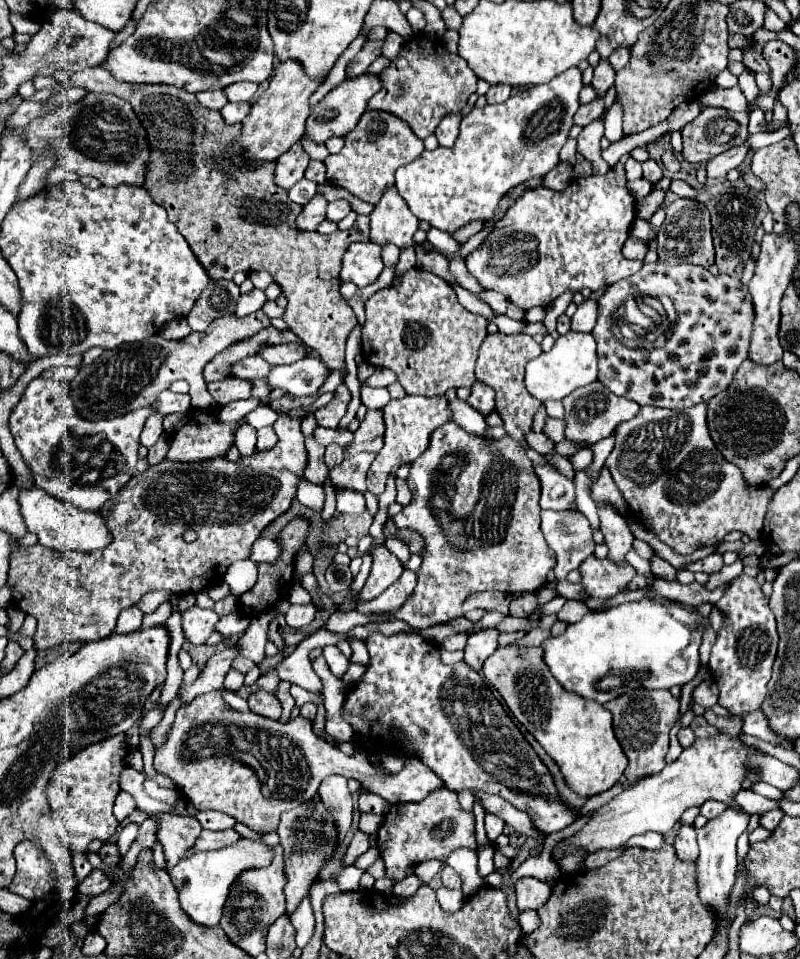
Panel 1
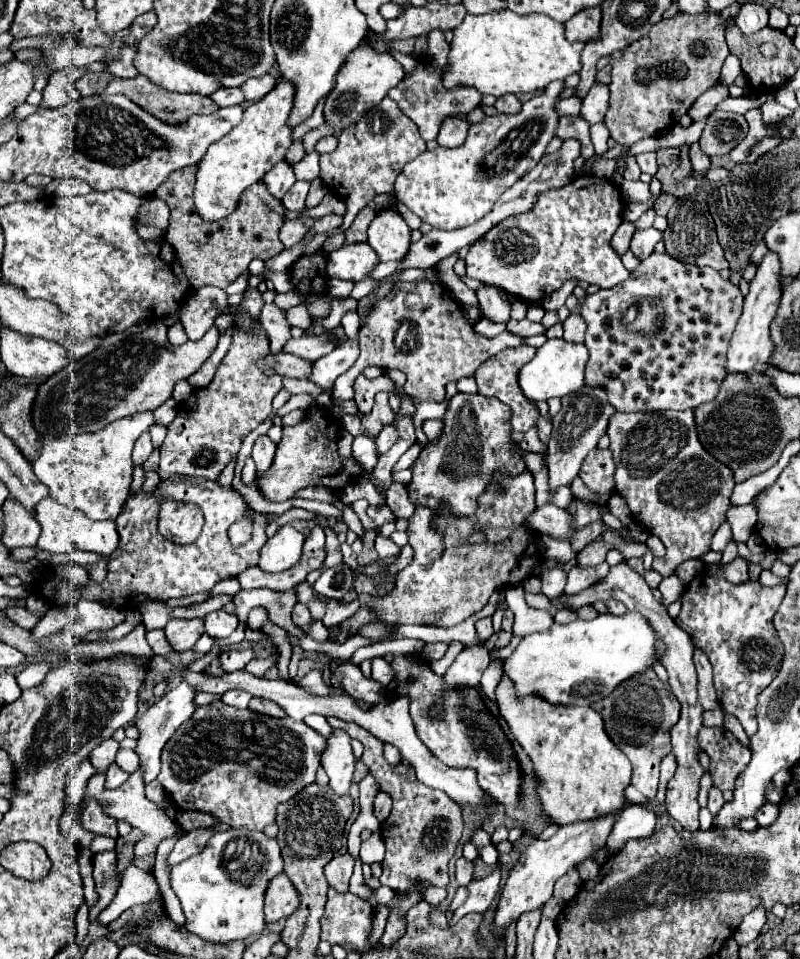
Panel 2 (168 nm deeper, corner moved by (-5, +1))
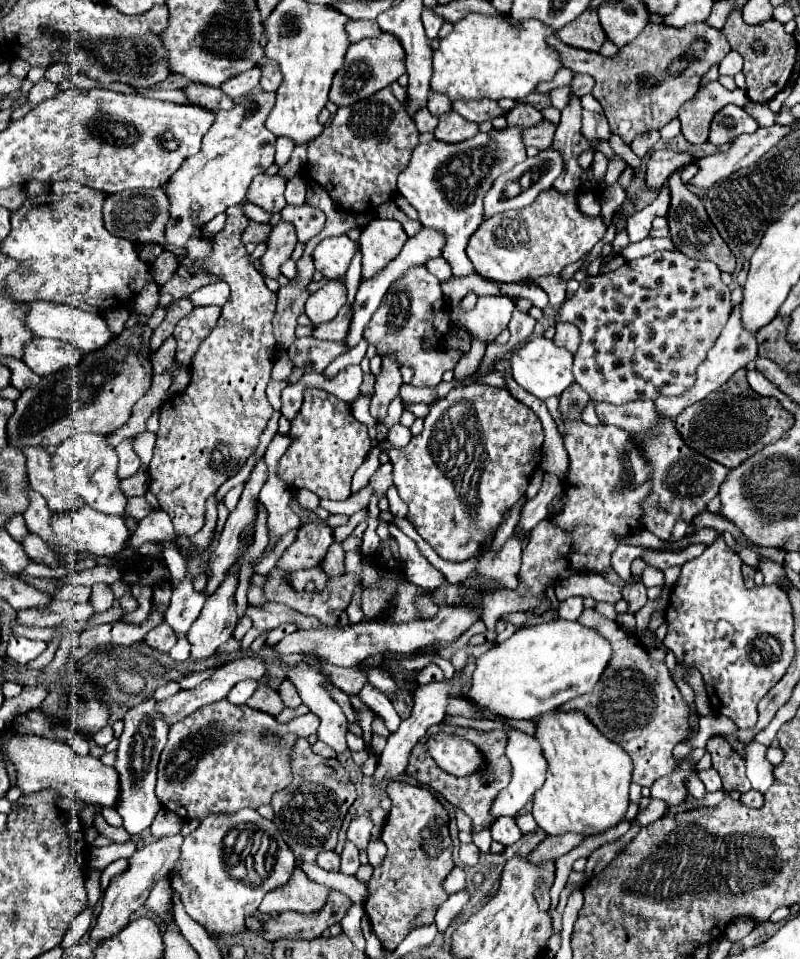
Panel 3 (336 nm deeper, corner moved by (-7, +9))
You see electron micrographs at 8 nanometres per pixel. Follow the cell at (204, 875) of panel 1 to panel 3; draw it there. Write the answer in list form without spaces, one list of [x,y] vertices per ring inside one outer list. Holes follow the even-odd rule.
[[[242,809],[234,815],[210,815],[194,833],[184,837],[182,855],[170,873],[170,885],[182,895],[186,913],[196,923],[200,923],[206,931],[216,933],[218,937],[232,937],[246,929],[246,917],[252,917],[258,911],[258,905],[268,891],[288,881],[294,867],[294,855],[274,823],[260,817],[254,809]]]

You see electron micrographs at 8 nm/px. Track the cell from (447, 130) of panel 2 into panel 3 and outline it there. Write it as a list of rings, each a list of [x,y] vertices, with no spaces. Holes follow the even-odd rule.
[[[448,111],[448,113],[440,115],[438,121],[440,123],[434,131],[434,137],[440,141],[446,141],[446,143],[460,143],[460,141],[466,141],[478,133],[478,125],[464,119],[456,111]]]

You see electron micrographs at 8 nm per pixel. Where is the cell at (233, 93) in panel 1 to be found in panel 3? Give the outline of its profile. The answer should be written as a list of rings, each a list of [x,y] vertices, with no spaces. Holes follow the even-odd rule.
[[[266,63],[262,67],[262,77],[260,77],[260,87],[264,91],[276,91],[282,83],[282,73],[280,73],[280,67],[278,65],[272,65],[272,63]]]

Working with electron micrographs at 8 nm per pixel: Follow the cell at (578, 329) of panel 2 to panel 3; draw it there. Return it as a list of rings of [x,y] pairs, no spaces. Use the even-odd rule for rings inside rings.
[[[556,323],[554,343],[566,347],[572,353],[576,353],[576,349],[580,345],[580,331],[576,329],[574,323]]]

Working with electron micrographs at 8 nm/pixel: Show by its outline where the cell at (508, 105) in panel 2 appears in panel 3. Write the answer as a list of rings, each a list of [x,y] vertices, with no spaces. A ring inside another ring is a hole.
[[[516,103],[514,109],[506,111],[506,121],[518,127],[532,127],[542,119],[542,113],[530,103]]]

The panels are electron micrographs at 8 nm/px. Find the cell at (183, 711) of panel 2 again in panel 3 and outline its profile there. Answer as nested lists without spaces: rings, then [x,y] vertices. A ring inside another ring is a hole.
[[[148,699],[136,707],[132,707],[124,717],[124,733],[120,735],[120,747],[118,747],[118,761],[116,771],[120,773],[120,801],[116,805],[116,811],[124,819],[124,829],[130,835],[138,835],[144,829],[148,829],[158,813],[158,799],[154,793],[156,787],[156,767],[160,751],[166,745],[168,739],[168,721],[160,715],[156,709],[158,701]]]

